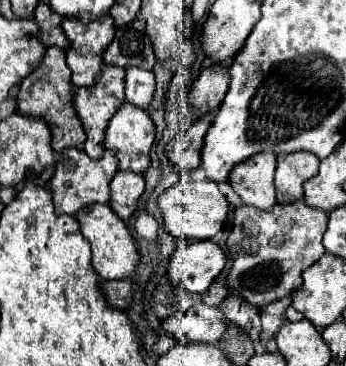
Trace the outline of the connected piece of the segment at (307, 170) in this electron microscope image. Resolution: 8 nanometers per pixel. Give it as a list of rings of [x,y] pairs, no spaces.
[[[297,151],[287,155],[277,155],[275,169],[275,191],[277,203],[293,203],[303,199],[303,183],[311,179],[319,169],[317,157],[313,153]]]

